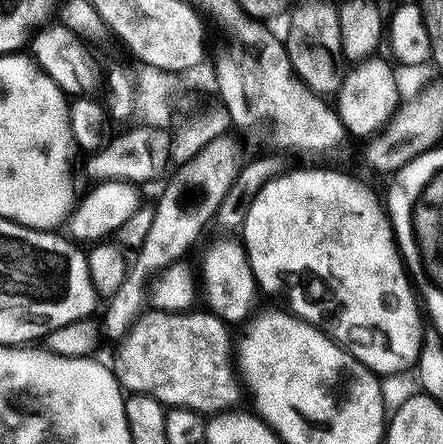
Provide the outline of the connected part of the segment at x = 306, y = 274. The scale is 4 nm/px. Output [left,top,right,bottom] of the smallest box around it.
[242,168,422,374]

